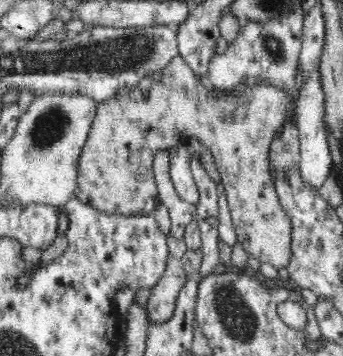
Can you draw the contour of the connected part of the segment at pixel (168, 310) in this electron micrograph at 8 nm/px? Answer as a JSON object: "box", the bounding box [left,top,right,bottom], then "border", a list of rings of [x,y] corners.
{"box":[147,235,188,323],"border":[[[167,235],[169,253],[163,273],[151,286],[147,300],[147,313],[152,322],[160,323],[172,318],[176,297],[179,290],[186,284],[188,276],[182,267],[182,256],[187,250],[183,238]]]}

